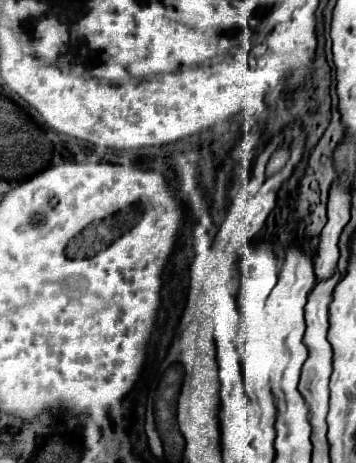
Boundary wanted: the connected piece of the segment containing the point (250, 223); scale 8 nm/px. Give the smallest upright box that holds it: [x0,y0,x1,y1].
[216,134,304,258]

